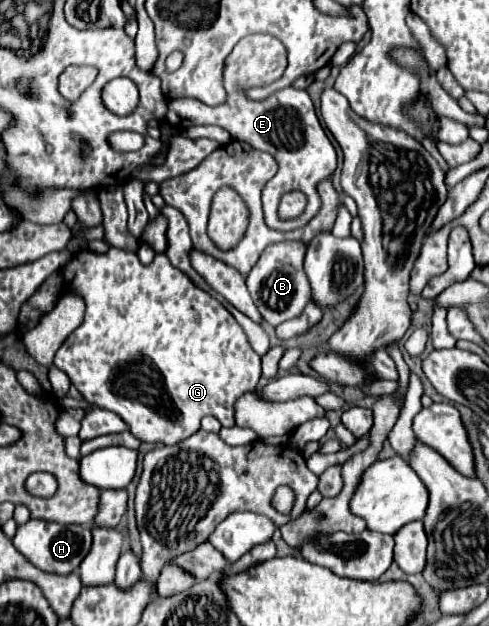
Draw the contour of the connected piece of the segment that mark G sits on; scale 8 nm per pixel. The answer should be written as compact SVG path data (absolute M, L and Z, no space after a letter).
M111 247L103 255L97 255L97 253L91 253L91 251L85 249L83 253L77 253L63 267L63 279L65 279L65 291L79 293L85 299L85 321L83 321L81 327L77 327L65 339L65 343L61 345L59 353L55 355L55 365L69 375L71 383L81 391L81 395L87 401L91 401L97 407L105 407L105 409L117 413L127 423L127 427L131 429L131 433L135 433L135 437L141 439L141 441L145 441L145 443L175 445L179 441L191 437L195 431L199 431L199 423L207 415L217 417L223 427L233 427L235 425L233 403L245 391L253 391L257 387L257 381L261 377L261 357L251 349L251 345L249 345L243 329L239 329L239 323L233 319L233 315L217 299L213 299L209 293L205 293L203 289L199 289L197 285L193 285L187 275L183 275L179 269L175 269L169 263L167 255L157 255L151 265L143 265L135 253L129 253L129 251L123 251L123 249L113 249Z

